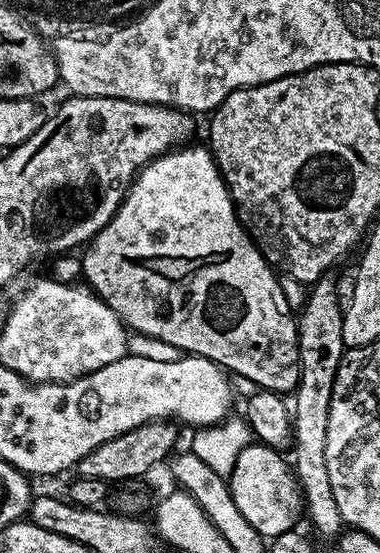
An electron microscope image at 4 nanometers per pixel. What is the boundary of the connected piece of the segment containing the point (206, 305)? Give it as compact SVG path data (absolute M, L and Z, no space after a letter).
M188 144L183 148L169 150L161 158L149 162L138 177L128 188L128 195L124 197L116 215L92 237L87 243L84 254L84 278L83 281L91 286L93 292L108 305L108 307L120 317L121 322L129 331L137 330L148 338L157 338L168 346L173 346L176 352L183 352L188 356L197 358L209 358L212 362L224 367L225 371L237 374L248 382L253 382L253 387L262 390L275 390L277 394L284 396L295 391L300 380L300 357L298 356L298 340L296 339L296 318L293 307L289 306L288 298L284 295L284 288L277 271L269 266L268 261L257 243L248 236L248 231L240 225L236 217L236 206L228 194L224 183L224 177L220 175L220 169L212 158L211 149L207 145Z

